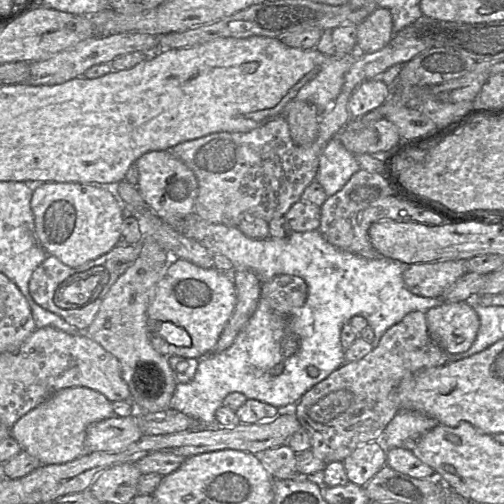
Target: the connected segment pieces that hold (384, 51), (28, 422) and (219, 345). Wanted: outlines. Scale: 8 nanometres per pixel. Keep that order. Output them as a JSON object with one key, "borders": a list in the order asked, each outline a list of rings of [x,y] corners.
{"borders":[[[[394,35],[381,50],[370,54],[361,53],[361,57],[346,73],[341,91],[330,108],[319,112],[319,132],[316,139],[309,145],[299,146],[293,142],[286,118],[280,115],[246,133],[218,132],[174,146],[170,150],[171,153],[194,173],[198,182],[194,213],[208,223],[237,227],[244,215],[261,218],[268,223],[284,216],[291,206],[301,199],[305,188],[315,179],[320,156],[327,143],[351,120],[348,102],[354,90],[362,82],[380,77],[391,66],[405,64],[427,49],[430,48],[419,38]]],[[[69,387],[55,392],[19,418],[10,428],[10,437],[19,443],[22,451],[37,458],[42,466],[64,464],[85,455],[84,440],[87,428],[112,416],[114,413],[111,402],[103,394],[86,387]]],[[[234,270],[232,279],[237,290],[235,309],[209,354],[219,354],[228,349],[255,313],[260,299],[261,282],[250,270]]]]}

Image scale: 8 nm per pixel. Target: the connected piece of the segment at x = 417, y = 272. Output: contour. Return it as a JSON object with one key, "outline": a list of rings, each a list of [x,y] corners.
{"outline":[[[440,260],[410,264],[403,272],[403,280],[416,295],[441,298],[446,288],[467,273],[466,261]]]}

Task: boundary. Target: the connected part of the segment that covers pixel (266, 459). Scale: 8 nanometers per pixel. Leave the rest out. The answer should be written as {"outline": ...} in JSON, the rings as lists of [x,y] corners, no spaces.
{"outline":[[[287,444],[260,451],[255,455],[274,479],[303,477],[297,473],[297,454]]]}

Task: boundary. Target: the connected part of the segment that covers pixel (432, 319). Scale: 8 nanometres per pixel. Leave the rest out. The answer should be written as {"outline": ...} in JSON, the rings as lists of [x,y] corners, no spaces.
{"outline":[[[443,301],[426,312],[427,327],[431,338],[450,355],[466,352],[476,339],[480,320],[473,307],[473,302]]]}

